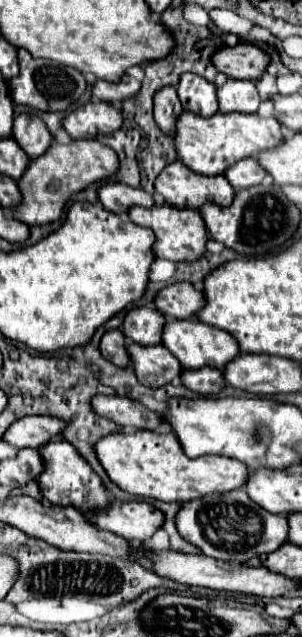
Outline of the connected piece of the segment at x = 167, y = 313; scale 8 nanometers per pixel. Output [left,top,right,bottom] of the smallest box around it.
[154,282,204,320]

